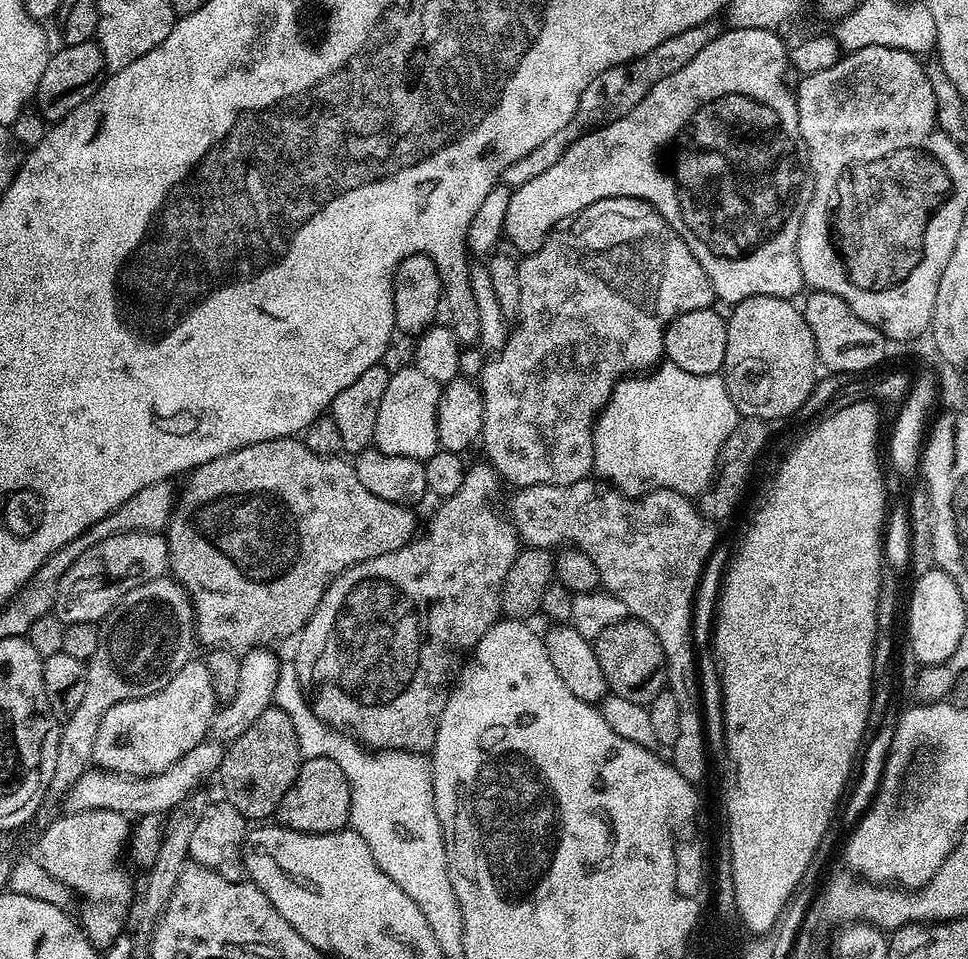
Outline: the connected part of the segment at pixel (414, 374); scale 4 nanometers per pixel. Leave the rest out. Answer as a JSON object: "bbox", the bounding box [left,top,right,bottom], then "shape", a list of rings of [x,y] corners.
{"bbox":[374,366,441,461],"shape":[[[415,366],[400,368],[388,377],[382,406],[378,406],[378,426],[374,426],[375,451],[402,458],[426,461],[441,451],[438,438],[438,402],[441,381],[426,378]]]}

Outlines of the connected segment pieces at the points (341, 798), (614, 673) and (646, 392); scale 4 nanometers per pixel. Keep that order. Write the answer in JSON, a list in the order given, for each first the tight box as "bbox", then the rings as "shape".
[{"bbox":[278,754,350,834],"shape":[[[313,754],[301,763],[300,773],[282,798],[278,820],[283,827],[306,834],[326,834],[338,832],[349,827],[350,786],[346,782],[346,774],[342,774],[342,766],[330,758],[322,758]]]},{"bbox":[594,618,666,705],"shape":[[[629,618],[610,626],[610,630],[602,630],[594,642],[598,666],[602,666],[602,674],[608,683],[611,695],[630,698],[630,702],[642,705],[652,703],[654,697],[666,688],[666,665],[662,642],[642,621]]]},{"bbox":[592,362,738,498],"shape":[[[664,362],[647,374],[632,374],[617,382],[615,390],[612,391],[611,398],[608,399],[608,405],[600,409],[594,421],[592,430],[594,462],[592,466],[595,475],[599,477],[601,481],[607,482],[623,496],[635,498],[637,496],[645,496],[648,492],[665,488],[666,490],[680,492],[683,496],[689,498],[696,498],[699,497],[700,493],[703,492],[705,488],[713,483],[717,467],[720,463],[720,451],[726,442],[726,438],[730,438],[730,434],[736,429],[737,423],[738,413],[728,393],[728,387],[724,385],[723,375],[717,374],[707,376],[706,374],[688,374],[685,370],[680,370],[678,366],[669,362]]]}]

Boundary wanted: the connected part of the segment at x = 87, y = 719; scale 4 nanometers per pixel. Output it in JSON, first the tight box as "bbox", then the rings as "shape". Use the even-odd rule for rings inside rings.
{"bbox":[47,575,194,796],"shape":[[[167,575],[154,578],[150,582],[142,582],[134,586],[108,611],[102,623],[99,625],[100,637],[98,638],[98,650],[87,660],[86,667],[86,694],[82,694],[82,702],[78,702],[78,708],[68,713],[62,724],[60,740],[56,743],[58,758],[54,762],[52,780],[48,783],[47,791],[60,796],[64,791],[71,789],[80,779],[84,771],[93,763],[94,738],[98,734],[100,718],[106,714],[118,702],[137,700],[143,696],[154,694],[182,670],[188,661],[193,659],[192,644],[194,645],[194,613],[192,602],[182,585]]]}

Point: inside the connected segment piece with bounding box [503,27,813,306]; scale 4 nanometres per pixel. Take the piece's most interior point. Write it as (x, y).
(715, 148)

